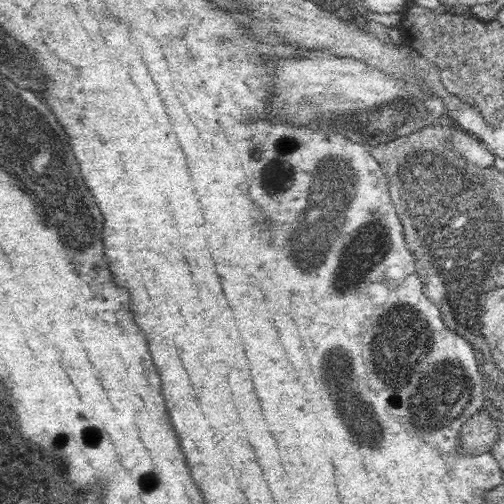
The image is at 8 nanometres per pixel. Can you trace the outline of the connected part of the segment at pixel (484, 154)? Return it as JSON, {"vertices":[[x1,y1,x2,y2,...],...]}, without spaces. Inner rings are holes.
{"vertices":[[460,125,452,128,449,133,449,142,452,150,460,157,464,157,468,163,474,163,479,167,486,168,494,164,496,155,488,150,482,139,464,130]]}

